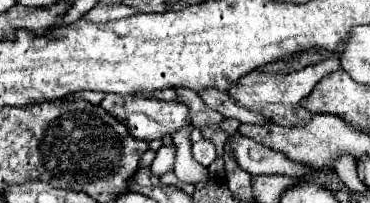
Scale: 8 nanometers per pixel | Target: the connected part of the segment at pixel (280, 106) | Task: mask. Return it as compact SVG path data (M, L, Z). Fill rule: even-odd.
M328 55L326 59L322 59L316 65L308 65L300 71L284 71L286 65L284 61L272 63L270 67L266 67L264 71L256 71L250 75L244 75L240 81L236 81L236 85L232 85L232 89L228 89L228 95L242 107L246 107L248 111L260 113L262 117L268 117L268 121L276 123L276 125L306 125L312 119L312 113L306 109L300 109L300 101L304 97L308 97L308 93L312 93L314 85L330 75L332 71L340 69L340 61L336 55Z

